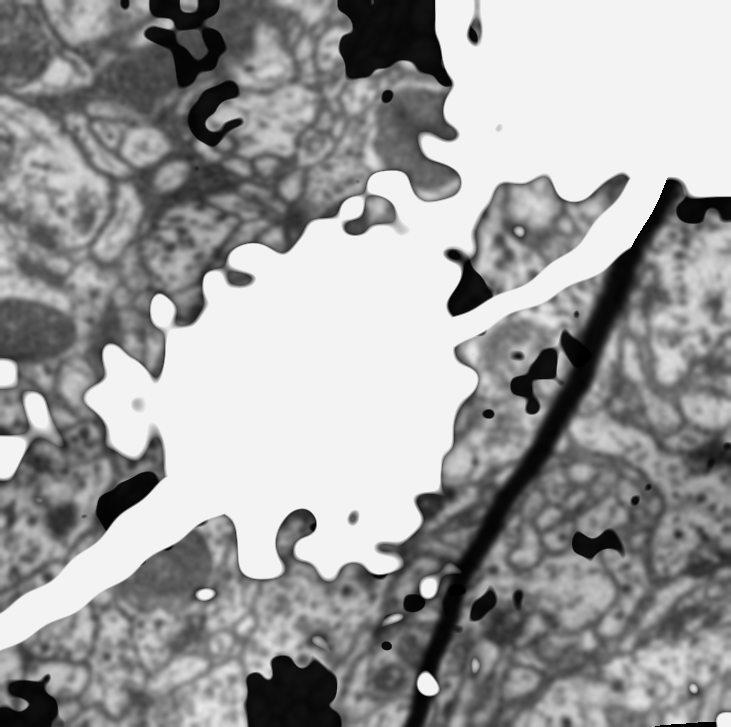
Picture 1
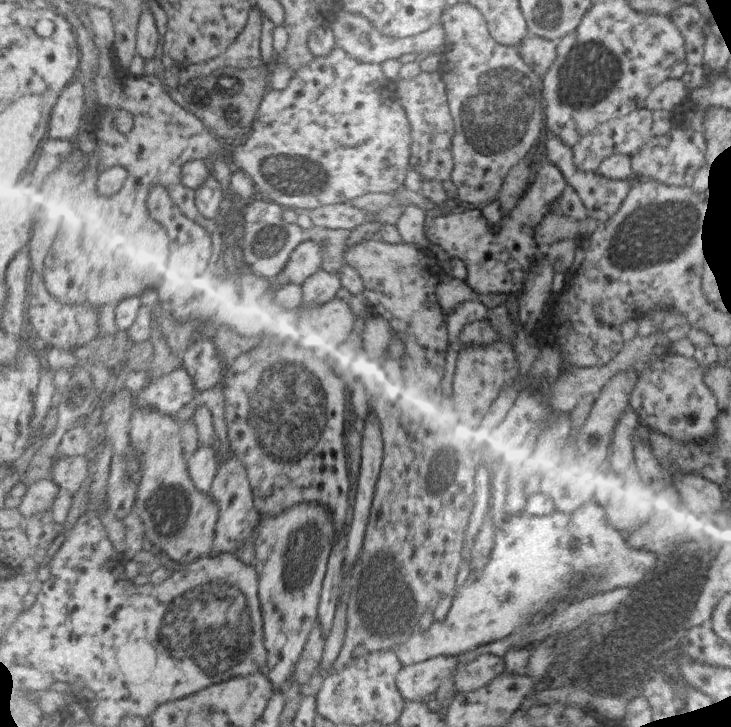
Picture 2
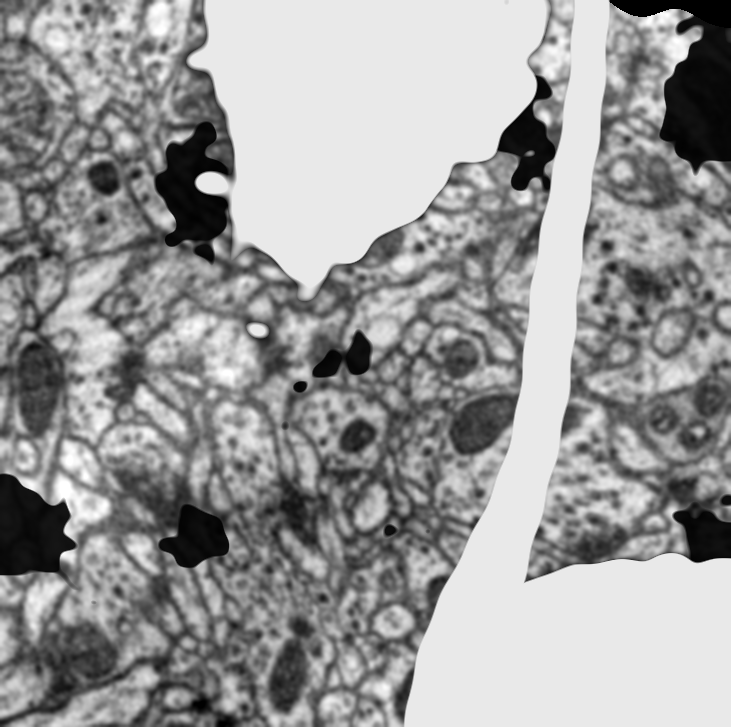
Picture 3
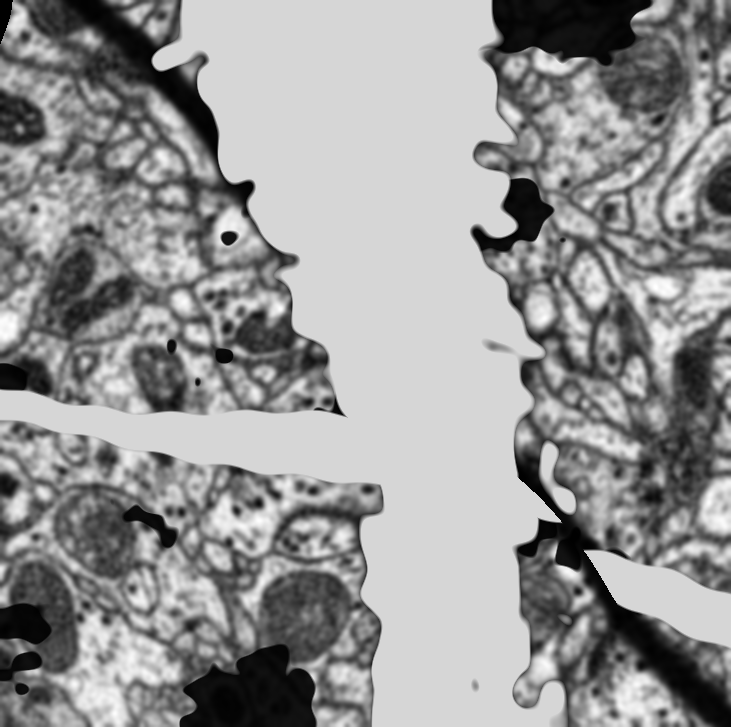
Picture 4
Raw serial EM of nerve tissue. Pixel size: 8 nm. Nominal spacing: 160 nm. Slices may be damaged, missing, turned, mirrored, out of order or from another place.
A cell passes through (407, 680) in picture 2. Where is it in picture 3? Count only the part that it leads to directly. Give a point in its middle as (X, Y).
(50, 275)

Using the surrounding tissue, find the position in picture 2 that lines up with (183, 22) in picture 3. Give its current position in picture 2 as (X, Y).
(189, 706)

